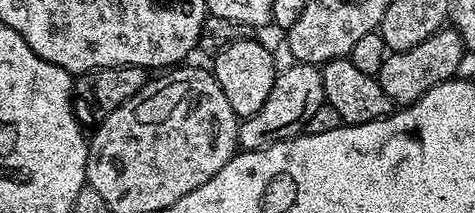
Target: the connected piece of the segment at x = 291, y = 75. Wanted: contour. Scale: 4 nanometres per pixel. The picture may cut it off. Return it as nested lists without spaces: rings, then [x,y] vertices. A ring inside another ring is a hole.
[[[297,62],[286,72],[277,74],[274,80],[274,88],[270,88],[270,96],[266,96],[266,104],[262,104],[262,108],[258,108],[258,112],[254,112],[254,116],[245,118],[240,122],[240,130],[236,133],[239,149],[261,150],[270,144],[282,141],[283,138],[295,138],[297,134],[301,133],[304,130],[306,120],[310,120],[310,116],[314,116],[314,112],[318,112],[318,108],[325,105],[324,85],[322,84],[320,71],[321,67]]]

